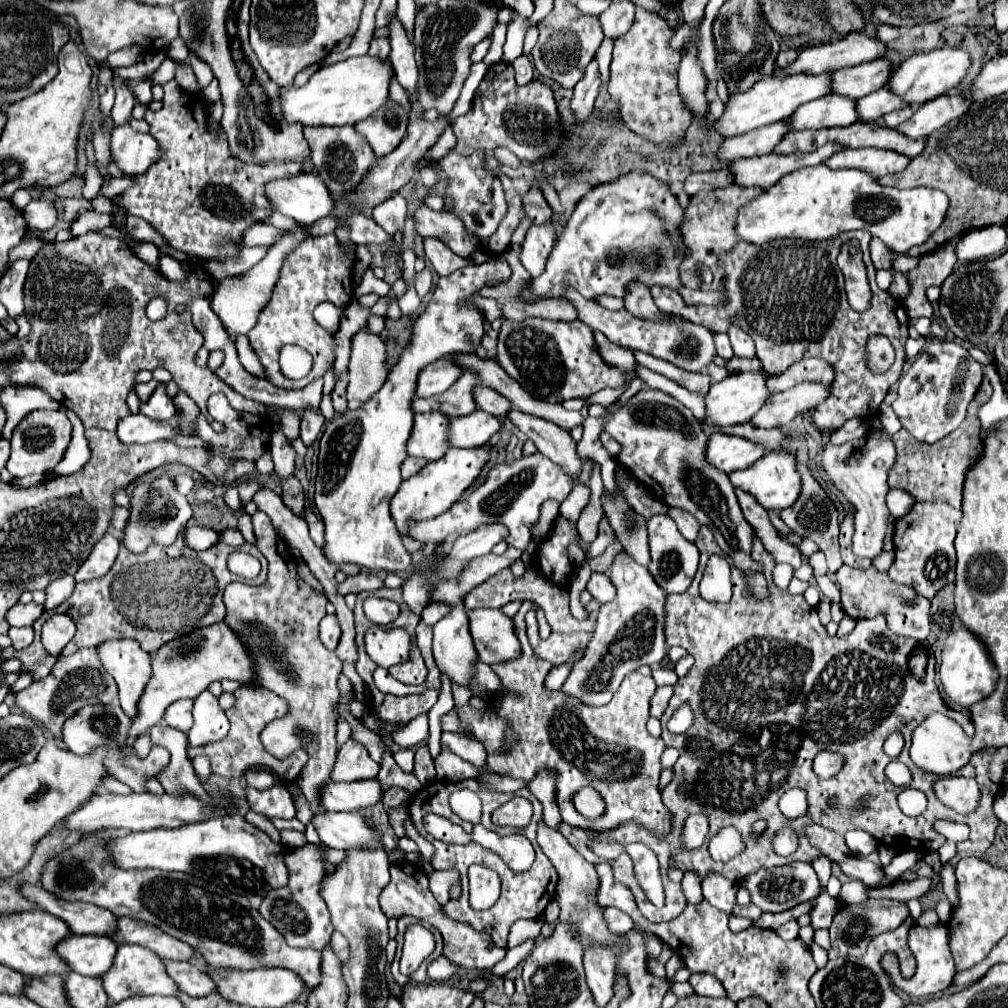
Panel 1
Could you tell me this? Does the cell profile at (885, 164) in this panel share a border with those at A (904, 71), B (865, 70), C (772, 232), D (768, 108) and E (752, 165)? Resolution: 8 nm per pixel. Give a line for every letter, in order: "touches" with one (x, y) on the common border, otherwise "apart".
A: apart
B: apart
C: touches (851, 167)
D: apart
E: touches (834, 153)

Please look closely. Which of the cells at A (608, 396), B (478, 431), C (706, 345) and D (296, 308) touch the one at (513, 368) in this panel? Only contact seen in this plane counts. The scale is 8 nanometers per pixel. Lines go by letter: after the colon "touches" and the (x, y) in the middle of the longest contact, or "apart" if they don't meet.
A: touches (606, 388)
B: apart
C: touches (585, 323)
D: apart

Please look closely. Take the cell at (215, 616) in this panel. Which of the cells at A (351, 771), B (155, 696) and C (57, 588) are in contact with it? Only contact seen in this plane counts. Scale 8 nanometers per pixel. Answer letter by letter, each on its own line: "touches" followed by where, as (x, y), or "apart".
A: apart
B: touches (186, 633)
C: touches (67, 598)

